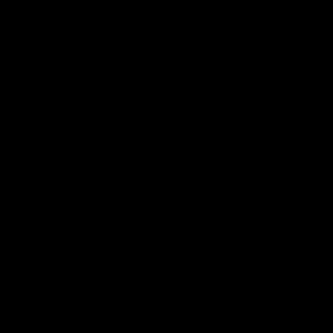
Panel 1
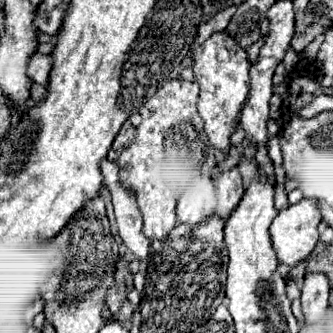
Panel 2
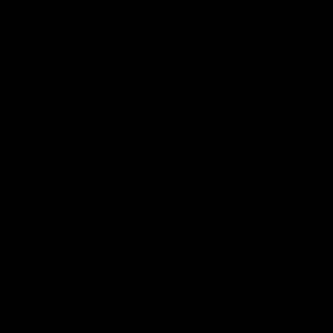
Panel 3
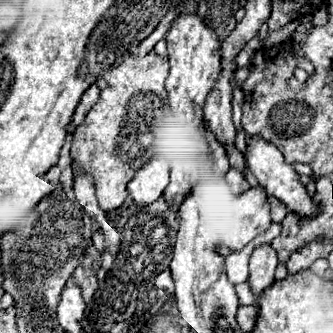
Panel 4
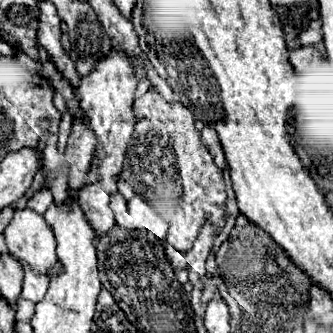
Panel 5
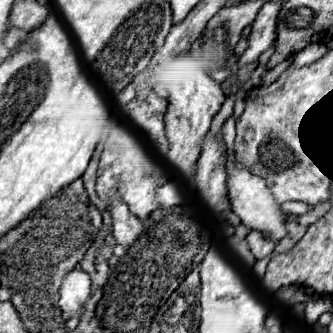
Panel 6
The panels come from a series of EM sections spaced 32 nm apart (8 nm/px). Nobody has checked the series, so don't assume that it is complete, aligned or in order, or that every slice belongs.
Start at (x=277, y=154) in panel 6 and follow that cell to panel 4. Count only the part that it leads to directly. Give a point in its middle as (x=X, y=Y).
(x=306, y=124)

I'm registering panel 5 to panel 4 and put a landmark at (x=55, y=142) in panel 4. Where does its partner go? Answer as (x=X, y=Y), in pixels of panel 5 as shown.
(x=242, y=186)

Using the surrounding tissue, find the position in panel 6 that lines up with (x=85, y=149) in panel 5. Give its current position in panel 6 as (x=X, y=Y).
(x=208, y=153)

